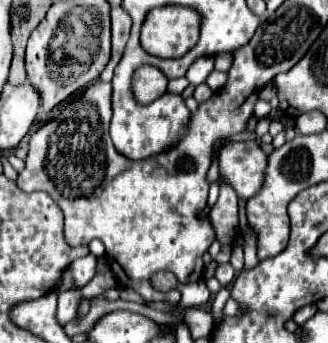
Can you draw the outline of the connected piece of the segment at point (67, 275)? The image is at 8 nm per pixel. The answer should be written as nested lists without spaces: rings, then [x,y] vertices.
[[[70,267],[62,273],[62,277],[56,281],[56,285],[54,285],[54,293],[56,295],[60,295],[62,291],[78,291],[80,287],[76,287],[76,283],[74,283],[74,277],[72,277],[72,271],[70,271]]]

